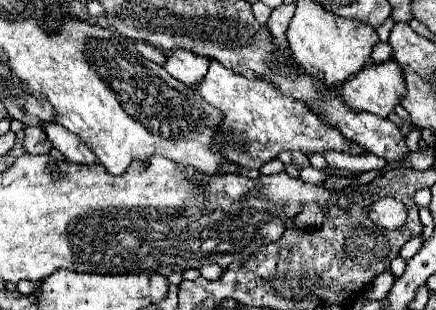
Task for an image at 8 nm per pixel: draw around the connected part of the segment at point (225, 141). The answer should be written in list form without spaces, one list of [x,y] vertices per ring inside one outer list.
[[[211,60],[207,76],[195,86],[195,92],[199,92],[207,104],[223,112],[221,126],[213,134],[211,150],[219,152],[223,158],[235,162],[237,166],[259,170],[265,162],[277,158],[283,150],[301,150],[307,156],[325,150],[339,150],[349,154],[365,152],[357,144],[345,140],[335,128],[325,126],[303,102],[281,94],[271,82],[237,74],[217,60]]]

